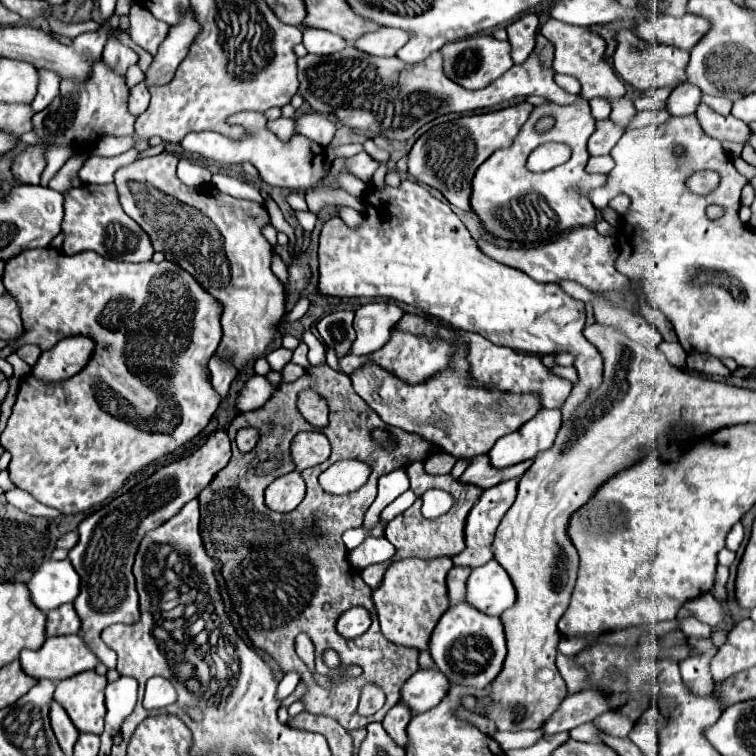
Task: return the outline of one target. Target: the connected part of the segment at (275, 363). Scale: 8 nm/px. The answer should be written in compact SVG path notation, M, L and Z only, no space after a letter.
M279 347L273 353L269 353L267 361L269 361L269 365L271 365L273 371L281 371L291 361L291 351L285 349L285 347Z

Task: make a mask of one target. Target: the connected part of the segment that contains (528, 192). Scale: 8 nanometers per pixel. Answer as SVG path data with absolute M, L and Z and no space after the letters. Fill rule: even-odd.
M585 99L575 105L555 105L547 103L535 107L527 119L521 133L515 137L513 145L507 149L495 151L477 171L471 181L471 211L479 217L483 229L499 239L515 241L521 247L537 247L549 241L555 241L563 233L593 225L597 219L597 209L587 199L587 191L601 187L607 181L607 175L589 175L585 165L589 159L587 139L595 131L595 119L591 117L589 103ZM543 117L553 117L555 125L549 131L539 133L535 129L537 121ZM545 143L565 143L571 147L571 159L551 171L531 173L527 165L529 153Z

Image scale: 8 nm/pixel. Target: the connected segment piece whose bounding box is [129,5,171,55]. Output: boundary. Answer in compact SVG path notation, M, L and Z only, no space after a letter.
M133 5L129 19L131 19L131 39L143 49L147 49L151 55L155 55L171 27L165 25L163 21L157 21L141 5Z

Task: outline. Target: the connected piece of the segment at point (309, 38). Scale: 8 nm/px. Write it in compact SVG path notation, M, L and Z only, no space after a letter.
M303 27L303 45L309 53L313 55L331 55L341 49L345 49L345 39L337 33L313 29L313 27Z

